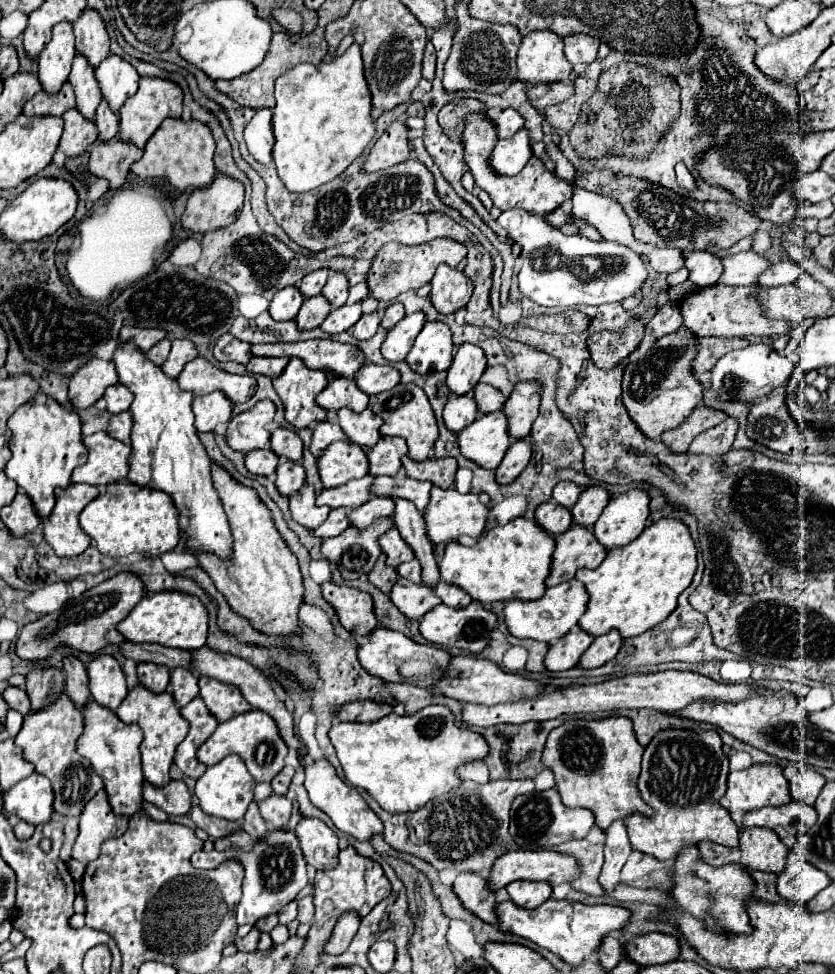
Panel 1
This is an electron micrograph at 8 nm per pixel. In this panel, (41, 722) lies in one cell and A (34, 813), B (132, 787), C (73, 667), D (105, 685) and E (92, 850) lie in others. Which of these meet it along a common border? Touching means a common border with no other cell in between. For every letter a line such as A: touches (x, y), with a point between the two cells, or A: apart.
A: touches (50, 785)
B: touches (85, 757)
C: touches (72, 701)
D: apart
E: touches (90, 800)

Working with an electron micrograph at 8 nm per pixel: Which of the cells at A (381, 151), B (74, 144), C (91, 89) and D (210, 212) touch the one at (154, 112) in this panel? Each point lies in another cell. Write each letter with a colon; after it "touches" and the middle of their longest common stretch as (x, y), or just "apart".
A: apart
B: apart
C: apart
D: apart

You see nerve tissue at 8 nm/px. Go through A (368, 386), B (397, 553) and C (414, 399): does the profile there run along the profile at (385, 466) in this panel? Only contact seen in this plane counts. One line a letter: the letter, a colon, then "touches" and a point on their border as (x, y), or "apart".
A: apart
B: apart
C: touches (400, 437)

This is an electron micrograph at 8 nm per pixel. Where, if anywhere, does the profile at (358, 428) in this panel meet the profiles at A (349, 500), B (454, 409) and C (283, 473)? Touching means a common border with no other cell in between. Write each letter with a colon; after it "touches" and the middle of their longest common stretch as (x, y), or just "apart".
A: apart
B: apart
C: apart

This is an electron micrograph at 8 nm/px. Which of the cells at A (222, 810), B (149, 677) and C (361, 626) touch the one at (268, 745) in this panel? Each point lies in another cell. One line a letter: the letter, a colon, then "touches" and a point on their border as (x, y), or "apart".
A: touches (242, 761)
B: apart
C: apart

